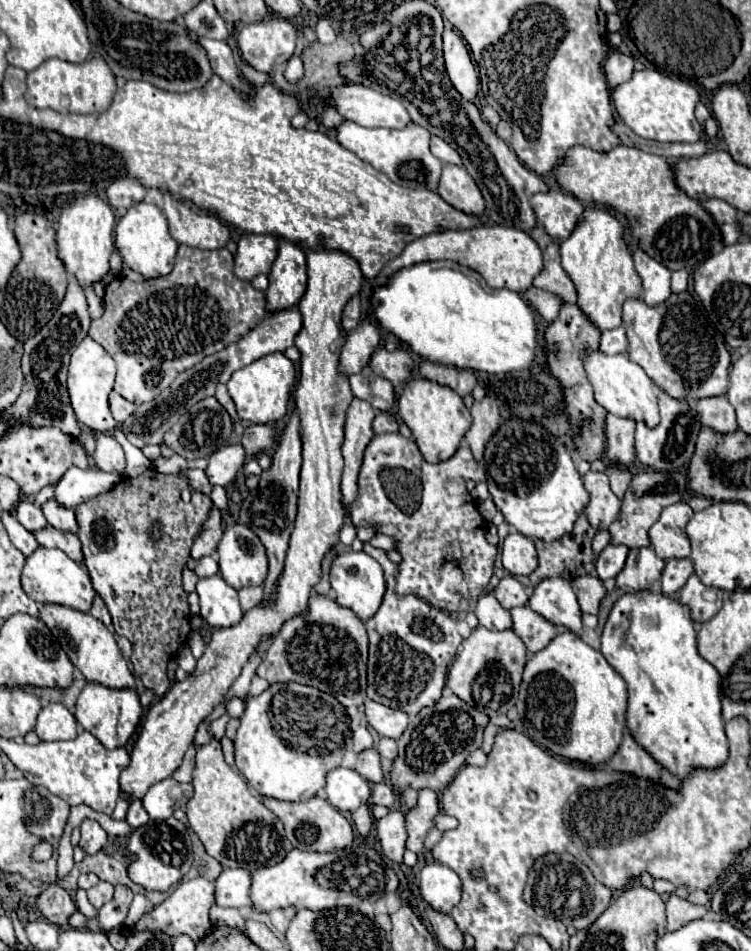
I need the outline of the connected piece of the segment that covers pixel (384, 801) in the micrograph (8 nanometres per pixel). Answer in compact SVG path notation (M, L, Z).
M377 783L373 785L373 793L371 793L371 803L373 805L385 805L391 807L395 803L395 793L387 783Z

